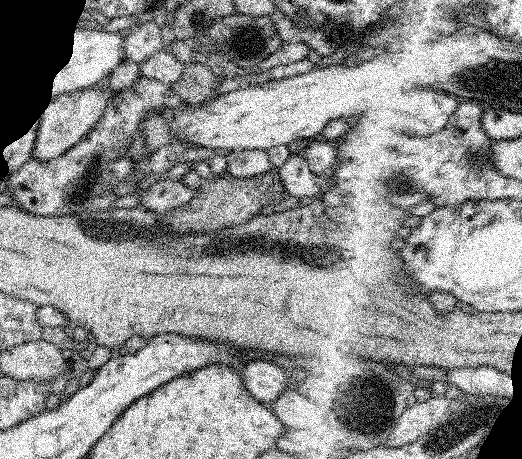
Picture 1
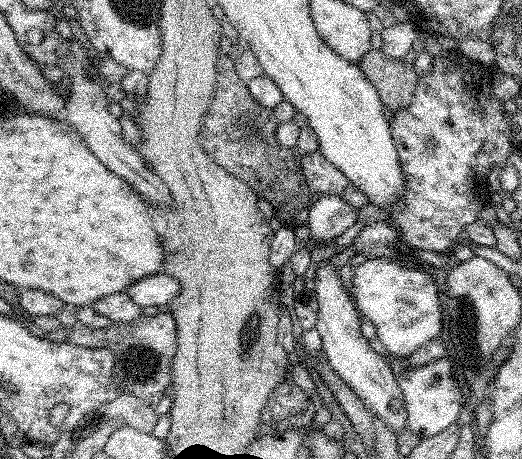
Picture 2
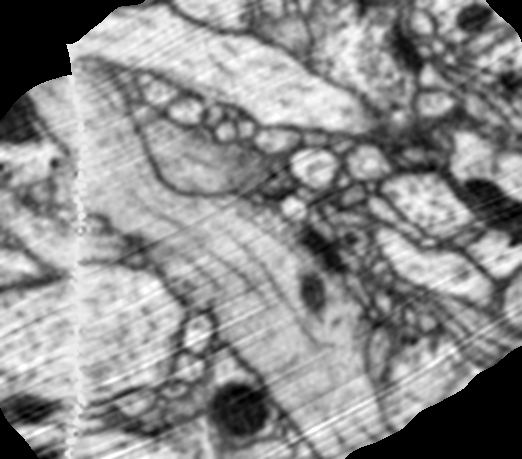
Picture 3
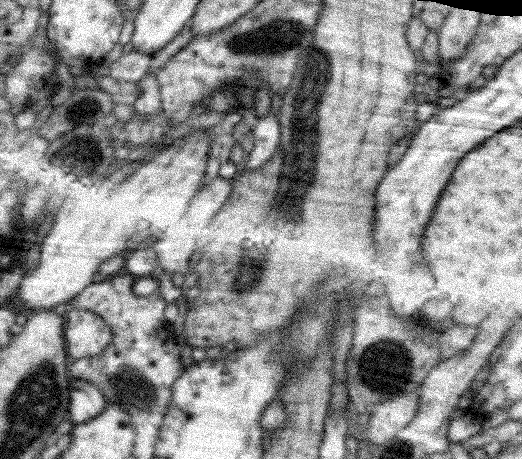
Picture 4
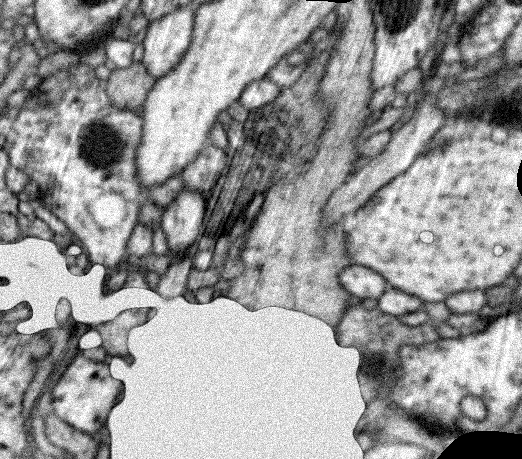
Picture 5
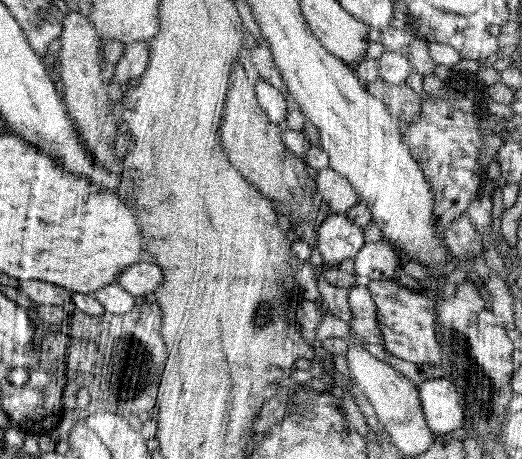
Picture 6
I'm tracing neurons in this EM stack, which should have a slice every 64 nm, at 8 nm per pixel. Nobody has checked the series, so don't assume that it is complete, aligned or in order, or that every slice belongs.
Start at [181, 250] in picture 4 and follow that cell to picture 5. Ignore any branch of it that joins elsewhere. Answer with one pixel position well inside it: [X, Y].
[184, 222]

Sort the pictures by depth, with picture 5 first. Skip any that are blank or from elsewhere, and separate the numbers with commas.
5, 2, 3, 6, 1, 4

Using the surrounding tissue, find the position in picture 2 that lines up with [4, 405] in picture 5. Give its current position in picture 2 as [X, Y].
[510, 407]

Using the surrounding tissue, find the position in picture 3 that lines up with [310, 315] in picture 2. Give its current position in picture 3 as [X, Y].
[366, 249]

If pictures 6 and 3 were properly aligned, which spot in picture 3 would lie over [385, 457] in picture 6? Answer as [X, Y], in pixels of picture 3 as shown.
[476, 331]

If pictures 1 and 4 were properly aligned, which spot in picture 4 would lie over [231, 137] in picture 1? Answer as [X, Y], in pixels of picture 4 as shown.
[196, 170]

